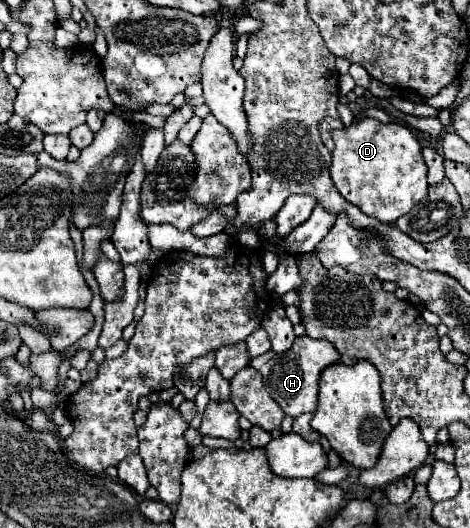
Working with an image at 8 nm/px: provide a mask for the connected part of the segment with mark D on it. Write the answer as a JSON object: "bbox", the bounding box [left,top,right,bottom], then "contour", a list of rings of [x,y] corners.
{"bbox":[330,118,426,224],"contour":[[[364,118],[342,130],[334,130],[332,138],[336,144],[330,166],[332,182],[338,192],[366,216],[374,216],[382,224],[396,224],[400,216],[426,198],[426,164],[422,158],[422,148],[410,128]]]}

